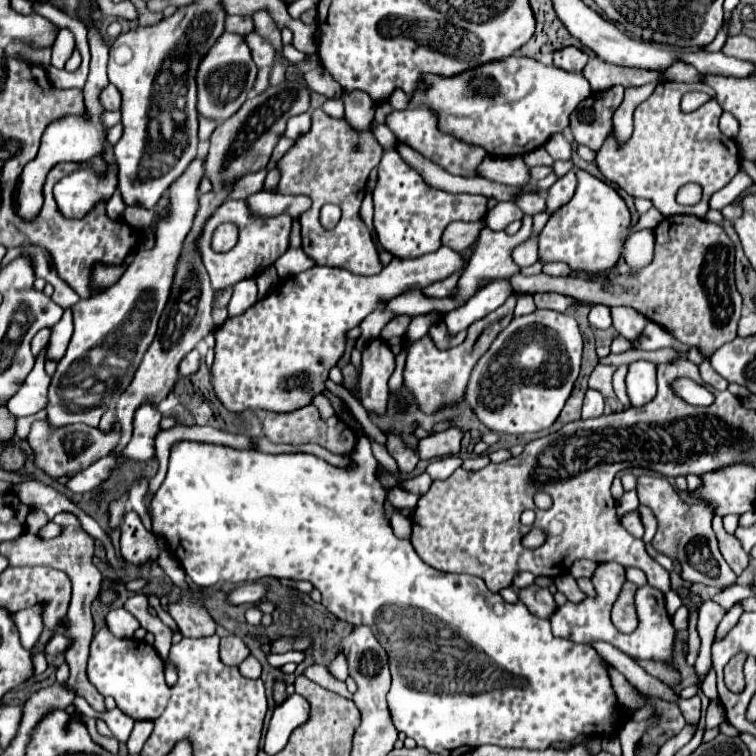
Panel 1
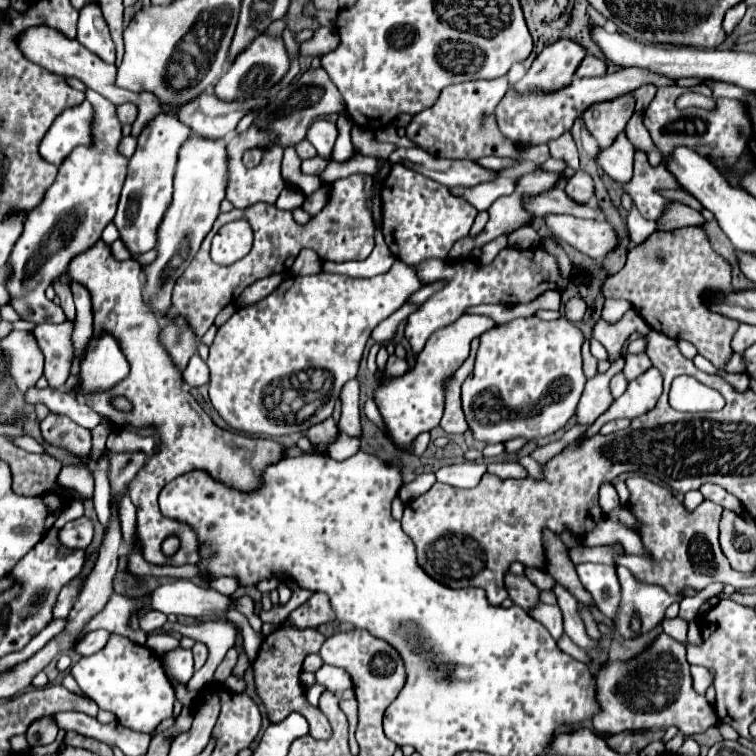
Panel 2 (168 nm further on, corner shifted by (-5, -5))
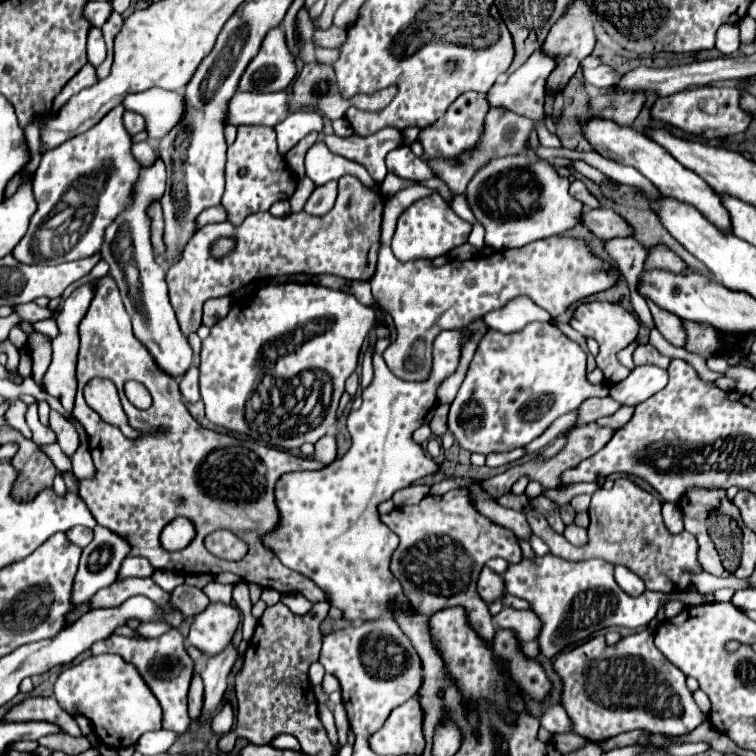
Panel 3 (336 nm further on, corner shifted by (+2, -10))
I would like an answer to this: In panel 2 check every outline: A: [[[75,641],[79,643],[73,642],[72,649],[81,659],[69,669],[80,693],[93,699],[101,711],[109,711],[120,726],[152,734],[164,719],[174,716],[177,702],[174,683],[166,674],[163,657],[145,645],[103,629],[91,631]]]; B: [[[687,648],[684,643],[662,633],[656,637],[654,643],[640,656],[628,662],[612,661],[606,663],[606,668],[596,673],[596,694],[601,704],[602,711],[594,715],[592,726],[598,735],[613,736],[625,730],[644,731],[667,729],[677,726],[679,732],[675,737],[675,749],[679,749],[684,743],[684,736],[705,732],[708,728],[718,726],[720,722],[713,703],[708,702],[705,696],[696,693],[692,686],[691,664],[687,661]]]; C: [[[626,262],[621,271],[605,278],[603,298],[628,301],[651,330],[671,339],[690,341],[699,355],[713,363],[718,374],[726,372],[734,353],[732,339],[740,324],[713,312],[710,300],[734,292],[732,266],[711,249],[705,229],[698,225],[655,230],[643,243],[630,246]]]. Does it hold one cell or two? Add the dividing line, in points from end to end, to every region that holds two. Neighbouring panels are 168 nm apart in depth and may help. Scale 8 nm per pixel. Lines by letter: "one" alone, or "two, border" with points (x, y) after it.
A: two, border (110, 634), (101, 649), (92, 654), (81, 656)
B: one
C: one

